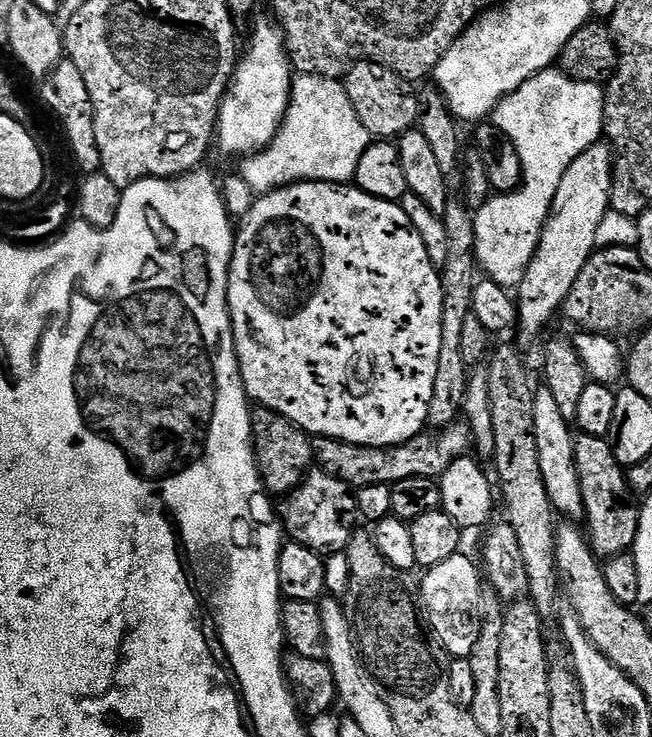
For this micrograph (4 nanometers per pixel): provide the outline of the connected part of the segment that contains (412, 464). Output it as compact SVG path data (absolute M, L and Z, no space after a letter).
M464 422L451 424L450 427L441 428L431 434L433 436L428 436L429 434L415 436L413 440L407 440L404 444L395 444L392 448L375 448L374 446L351 444L345 440L335 440L329 436L312 436L312 458L319 471L346 482L353 490L359 490L366 486L394 485L402 482L402 478L422 478L423 476L440 478L447 467L456 459L469 455L472 448L472 435L467 423Z

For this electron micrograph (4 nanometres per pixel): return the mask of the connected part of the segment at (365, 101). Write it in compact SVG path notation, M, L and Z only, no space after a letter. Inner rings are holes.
M360 60L349 68L342 83L350 98L350 106L354 106L354 114L358 114L358 122L366 126L369 137L392 142L417 127L420 118L417 89L409 81L394 74L394 70L381 64L372 64L368 60Z

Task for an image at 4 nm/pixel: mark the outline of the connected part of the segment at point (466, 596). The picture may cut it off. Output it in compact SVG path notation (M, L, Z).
M457 554L446 558L446 562L438 562L438 566L423 573L424 581L421 579L418 584L422 611L428 626L436 633L436 637L448 649L448 655L452 658L470 656L478 627L477 612L480 608L482 572L477 561L475 564L470 557L464 555Z

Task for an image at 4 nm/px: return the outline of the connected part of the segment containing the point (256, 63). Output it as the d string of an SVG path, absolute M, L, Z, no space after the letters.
M275 23L260 24L252 32L252 45L248 53L243 53L242 59L237 63L236 75L228 85L228 93L220 103L220 119L218 121L218 148L228 156L247 158L254 152L261 152L269 142L276 137L280 124L288 109L288 99L292 93L294 69L292 61L288 58L288 49L284 43L283 31Z

